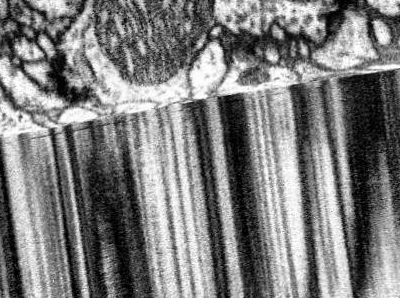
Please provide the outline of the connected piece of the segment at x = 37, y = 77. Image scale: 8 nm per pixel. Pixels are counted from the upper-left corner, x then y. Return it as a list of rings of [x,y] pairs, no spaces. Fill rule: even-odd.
[[[37,61],[37,63],[23,63],[23,71],[43,89],[55,89],[57,87],[57,75],[51,63]]]

